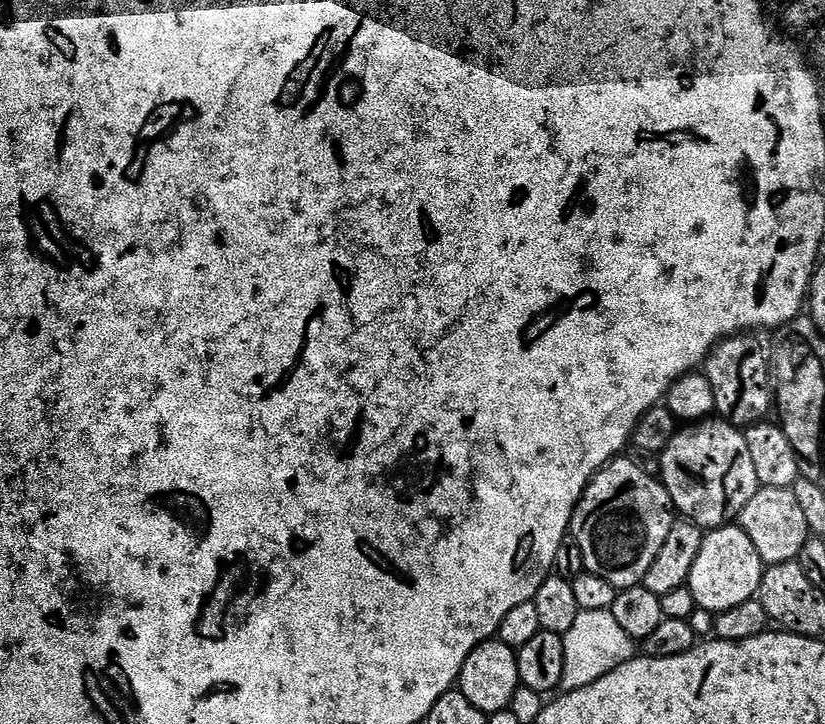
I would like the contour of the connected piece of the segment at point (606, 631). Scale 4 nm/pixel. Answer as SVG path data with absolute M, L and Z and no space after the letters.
M611 610L581 611L578 618L574 618L574 626L570 626L563 637L566 666L562 672L560 688L564 692L573 692L582 686L590 686L590 682L598 682L598 678L610 674L610 670L622 666L622 662L631 660L638 652L637 641L628 636L626 630L622 630L618 618L614 618Z

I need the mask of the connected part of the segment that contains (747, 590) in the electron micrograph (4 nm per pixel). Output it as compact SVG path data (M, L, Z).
M713 528L705 535L702 550L698 550L698 559L694 562L694 570L690 570L686 588L692 591L692 600L698 607L719 614L734 606L742 606L742 602L759 593L765 567L758 550L754 550L754 542L750 542L743 528Z

